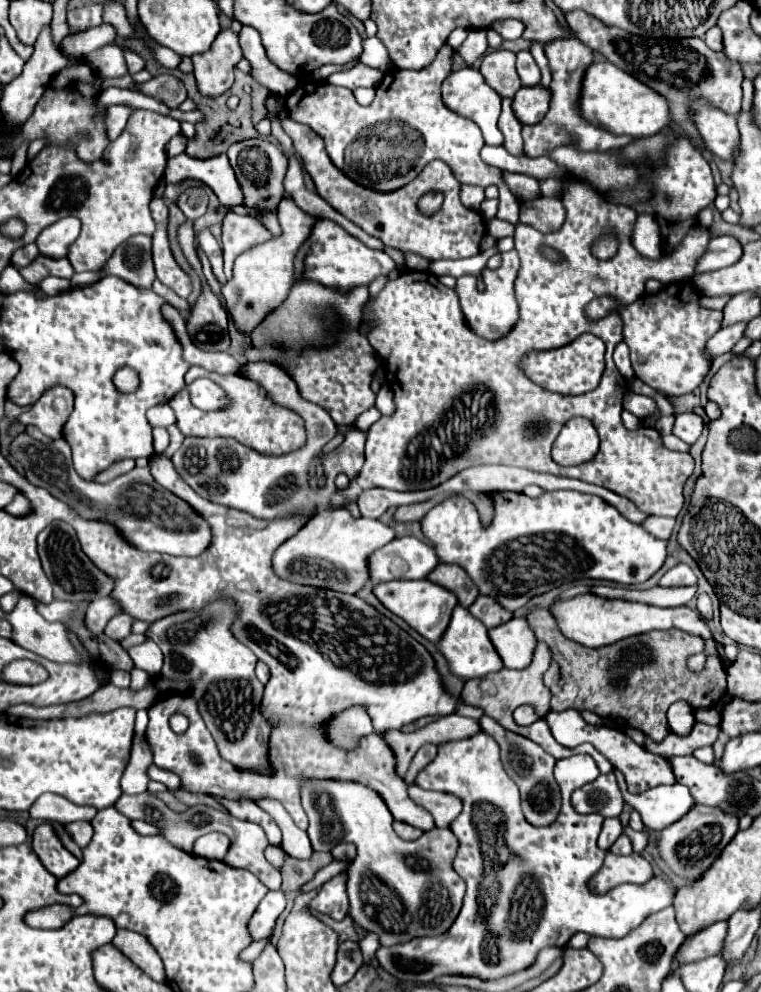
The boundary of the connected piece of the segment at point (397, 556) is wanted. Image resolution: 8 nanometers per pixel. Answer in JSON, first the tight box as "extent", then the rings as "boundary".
{"extent":[370,537,440,583],"boundary":[[[404,537],[394,539],[370,555],[370,575],[374,583],[392,579],[426,579],[440,563],[432,545]]]}

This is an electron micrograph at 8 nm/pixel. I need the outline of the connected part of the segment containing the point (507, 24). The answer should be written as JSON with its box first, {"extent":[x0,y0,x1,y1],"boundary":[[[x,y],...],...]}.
{"extent":[492,19,524,39],"boundary":[[[506,19],[506,21],[494,23],[492,29],[496,29],[504,39],[518,39],[524,33],[524,23],[518,19]]]}

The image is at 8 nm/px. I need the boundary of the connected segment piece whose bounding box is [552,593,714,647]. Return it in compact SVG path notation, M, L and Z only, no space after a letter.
M576 595L568 601L554 603L552 613L558 621L558 627L566 637L572 641L578 641L586 647L604 647L612 645L616 641L622 641L632 635L642 635L654 629L682 629L692 635L700 635L704 639L714 639L712 629L708 623L700 617L698 611L690 607L672 607L672 609L662 609L646 603L634 603L634 601L624 601L624 599L602 599L594 595Z

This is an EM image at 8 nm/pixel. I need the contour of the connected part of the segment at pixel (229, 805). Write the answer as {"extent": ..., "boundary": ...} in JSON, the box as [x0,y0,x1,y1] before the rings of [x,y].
{"extent":[218,799,282,845],"boundary":[[[218,799],[218,801],[220,801],[234,817],[262,825],[262,829],[266,831],[266,837],[270,839],[270,845],[280,845],[282,835],[280,835],[278,825],[274,823],[274,819],[272,819],[264,809],[260,809],[256,803],[250,803],[250,801],[226,801],[226,799]]]}

